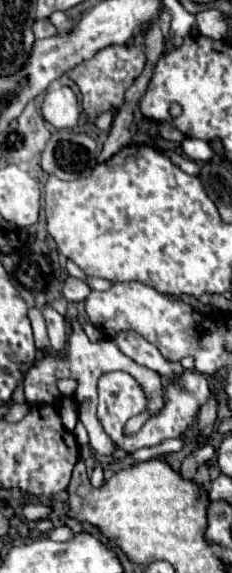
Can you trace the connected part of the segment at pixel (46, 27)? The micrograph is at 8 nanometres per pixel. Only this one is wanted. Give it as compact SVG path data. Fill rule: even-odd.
M40 19L40 21L36 21L36 23L34 23L34 27L32 27L32 31L34 31L36 39L42 39L42 37L52 37L52 35L56 35L56 27L54 27L50 21L46 21L46 19Z

